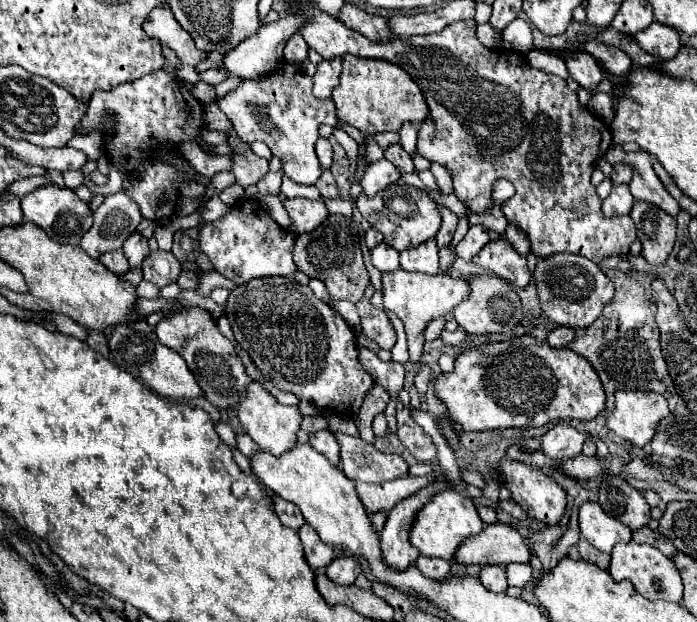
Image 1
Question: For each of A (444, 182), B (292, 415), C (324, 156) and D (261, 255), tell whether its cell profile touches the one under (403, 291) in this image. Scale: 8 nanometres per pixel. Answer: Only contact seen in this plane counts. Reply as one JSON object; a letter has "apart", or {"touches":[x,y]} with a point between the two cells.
{"A":"apart","B":"apart","C":"apart","D":"apart"}

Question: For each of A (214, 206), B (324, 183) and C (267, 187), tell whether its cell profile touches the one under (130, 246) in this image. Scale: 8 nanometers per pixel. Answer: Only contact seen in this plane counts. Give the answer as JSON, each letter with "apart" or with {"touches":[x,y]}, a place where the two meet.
{"A":"apart","B":"apart","C":"apart"}

